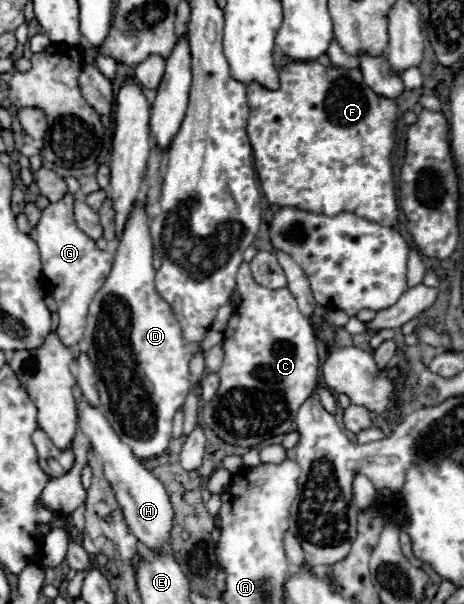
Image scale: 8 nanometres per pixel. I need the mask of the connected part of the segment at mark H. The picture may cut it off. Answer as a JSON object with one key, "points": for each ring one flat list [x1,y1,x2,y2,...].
{"points":[[85,400,79,402,77,408,79,408,79,428,89,438,93,454,101,456,105,478,115,492,115,498,123,510,129,530,137,536,137,540,141,540,151,550,155,552,161,550,163,546,169,544,169,532,173,526,173,506,163,484,143,466,143,462,131,452,131,448,127,448,127,444,119,440,119,436,115,434,115,430,111,428,111,424,107,422,107,418,101,414,99,408,93,408]]}

